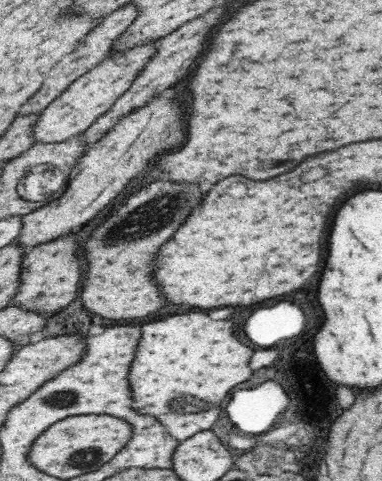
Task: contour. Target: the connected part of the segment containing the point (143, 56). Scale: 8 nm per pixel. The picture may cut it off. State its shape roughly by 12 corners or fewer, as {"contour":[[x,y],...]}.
{"contour":[[149,43],[73,81],[31,127],[35,143],[84,133],[154,55]]}

